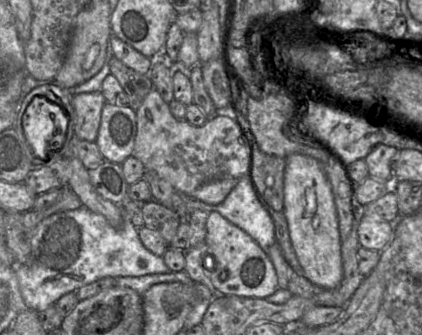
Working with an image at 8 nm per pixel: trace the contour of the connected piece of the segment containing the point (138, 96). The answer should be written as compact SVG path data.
M113 56L110 72L118 79L128 96L128 106L135 111L141 106L145 96L154 88L149 74L140 74Z

